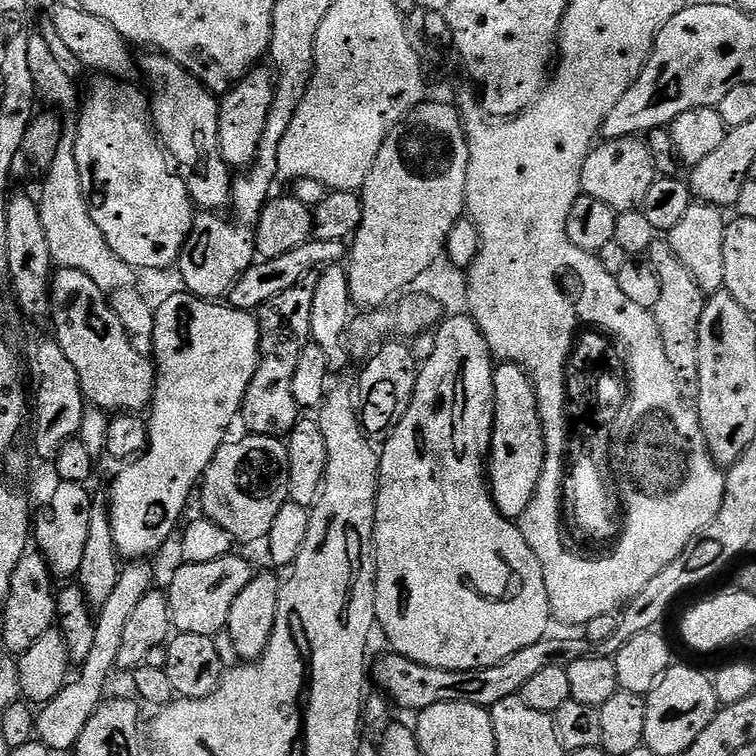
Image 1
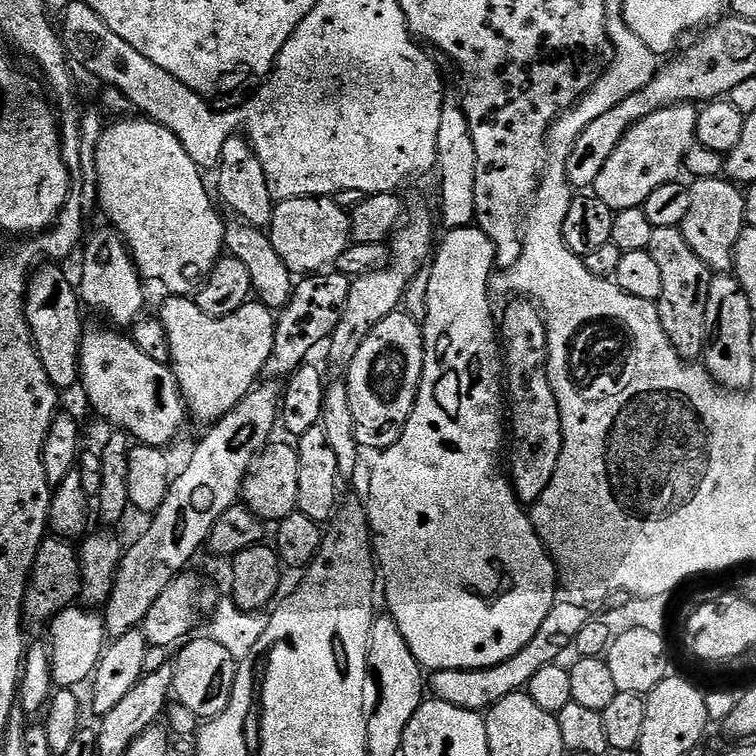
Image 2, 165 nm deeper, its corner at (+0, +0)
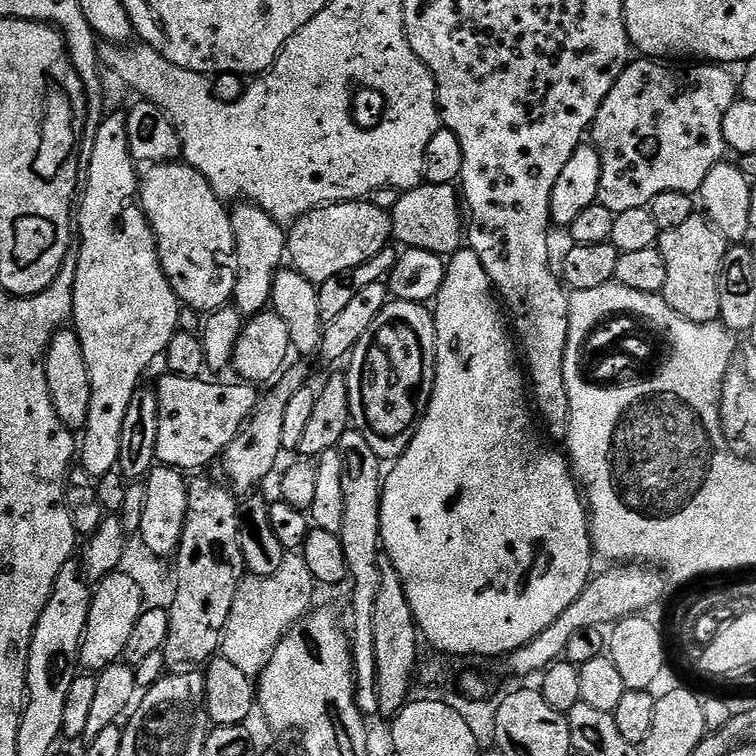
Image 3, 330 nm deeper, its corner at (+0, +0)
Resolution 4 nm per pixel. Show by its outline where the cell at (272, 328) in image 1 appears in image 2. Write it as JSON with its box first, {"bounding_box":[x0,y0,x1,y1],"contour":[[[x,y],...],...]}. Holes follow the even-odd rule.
{"bounding_box":[263,270,352,378],"contour":[[[325,270],[319,274],[309,274],[293,287],[292,297],[285,308],[276,316],[274,350],[266,358],[263,375],[268,378],[287,378],[309,359],[312,348],[325,343],[331,337],[336,323],[342,318],[346,298],[350,295],[352,280],[337,270]]]}

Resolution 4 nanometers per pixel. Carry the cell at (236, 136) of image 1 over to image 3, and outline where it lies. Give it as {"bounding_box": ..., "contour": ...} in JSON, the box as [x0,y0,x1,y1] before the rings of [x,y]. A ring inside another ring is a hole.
{"bounding_box":[230,203,288,317],"contour":[[[237,203],[231,209],[230,215],[236,243],[236,285],[232,300],[241,316],[259,317],[269,307],[274,278],[280,273],[286,260],[288,250],[286,228],[274,218],[270,218],[270,214],[266,214],[266,210],[262,210],[257,204]]]}

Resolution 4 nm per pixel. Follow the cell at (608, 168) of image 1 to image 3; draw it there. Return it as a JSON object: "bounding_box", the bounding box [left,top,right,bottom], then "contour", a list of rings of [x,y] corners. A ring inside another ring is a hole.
{"bounding_box":[590,58,738,213],"contour":[[[656,58],[633,59],[618,78],[618,82],[614,82],[610,94],[606,94],[606,102],[602,102],[602,106],[594,118],[590,129],[590,140],[602,158],[602,182],[600,183],[598,202],[602,206],[606,206],[606,210],[617,213],[622,210],[646,208],[651,205],[654,198],[658,198],[658,194],[666,194],[667,192],[699,193],[702,182],[706,182],[706,174],[710,174],[710,170],[714,170],[714,166],[725,159],[726,145],[722,134],[722,118],[726,118],[726,110],[730,110],[730,106],[738,98],[737,77],[731,76],[728,73],[731,71],[727,67],[715,62],[692,62],[689,63],[692,64],[689,68],[675,68],[672,64],[675,63],[661,62]]]}

